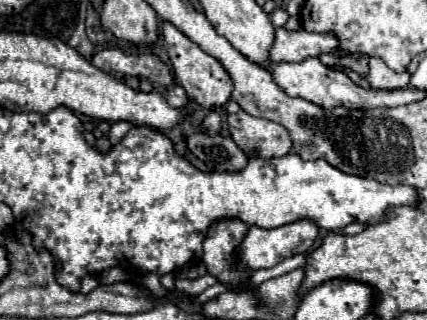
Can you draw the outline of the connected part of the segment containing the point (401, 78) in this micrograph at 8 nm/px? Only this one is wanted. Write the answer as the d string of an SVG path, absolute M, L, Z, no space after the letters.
M368 57L368 75L364 77L372 89L392 91L392 89L404 89L408 87L408 73L396 73L392 71L382 59Z

